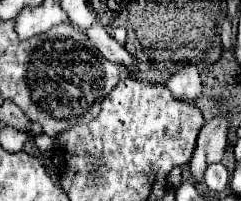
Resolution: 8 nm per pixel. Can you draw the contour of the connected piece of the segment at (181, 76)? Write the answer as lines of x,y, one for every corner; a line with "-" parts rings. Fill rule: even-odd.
195,65
179,67
179,71
169,77
167,89
173,93
175,99
195,101
195,97
201,93
201,79
197,67

